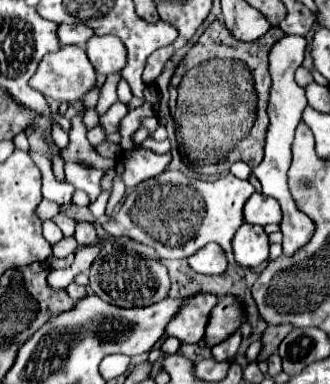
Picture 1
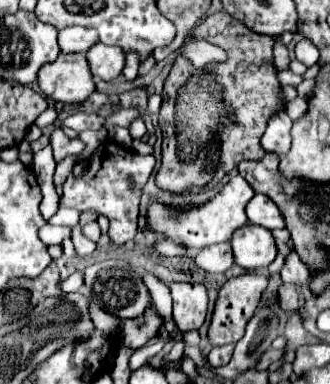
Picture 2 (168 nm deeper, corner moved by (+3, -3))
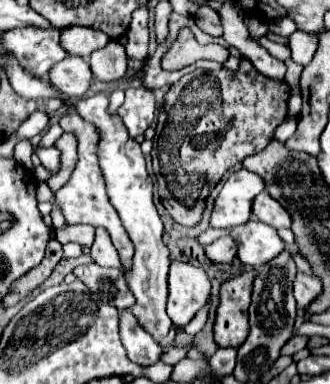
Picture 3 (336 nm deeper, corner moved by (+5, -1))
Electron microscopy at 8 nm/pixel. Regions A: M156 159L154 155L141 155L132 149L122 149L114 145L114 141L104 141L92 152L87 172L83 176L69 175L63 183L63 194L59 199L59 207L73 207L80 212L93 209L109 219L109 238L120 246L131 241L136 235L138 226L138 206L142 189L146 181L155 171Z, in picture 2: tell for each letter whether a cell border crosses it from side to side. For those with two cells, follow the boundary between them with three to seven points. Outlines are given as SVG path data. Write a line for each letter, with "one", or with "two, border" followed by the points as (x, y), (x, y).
A: one

